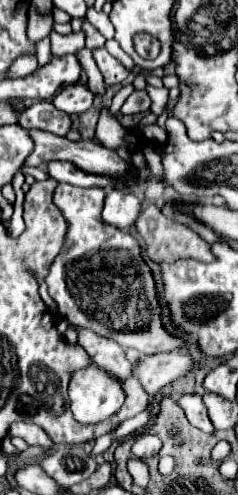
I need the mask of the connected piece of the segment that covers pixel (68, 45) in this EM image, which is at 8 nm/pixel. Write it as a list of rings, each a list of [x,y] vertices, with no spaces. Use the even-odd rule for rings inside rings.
[[[51,33],[51,53],[53,55],[67,55],[67,53],[75,53],[79,49],[85,47],[85,33],[69,33],[69,35],[59,35],[59,33]]]

